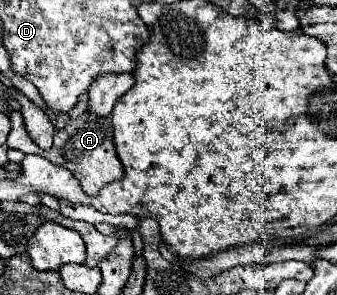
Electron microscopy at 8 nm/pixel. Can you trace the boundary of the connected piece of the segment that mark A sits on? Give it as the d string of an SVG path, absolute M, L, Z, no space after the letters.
M85 112L79 120L71 122L65 130L59 130L55 134L55 142L49 150L41 150L39 156L45 156L47 160L51 160L53 164L61 162L63 168L71 170L73 176L79 180L83 192L87 196L95 196L99 194L99 190L109 184L115 182L119 178L123 178L123 164L117 158L115 146L113 146L113 126L111 120L101 120L91 116L89 112Z

